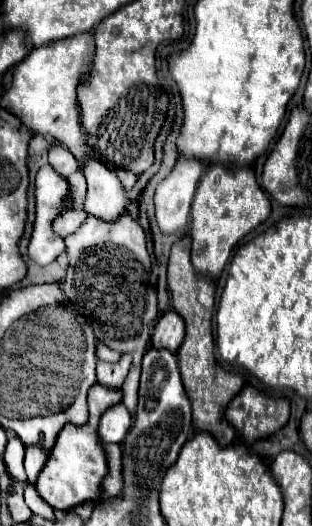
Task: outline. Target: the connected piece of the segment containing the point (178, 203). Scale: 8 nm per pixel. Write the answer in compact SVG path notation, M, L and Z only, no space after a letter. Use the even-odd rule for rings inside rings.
M182 157L174 169L164 177L154 195L156 203L156 219L158 227L166 235L182 235L186 233L186 223L190 215L190 205L194 199L194 191L198 179L202 177L206 165L198 159Z

